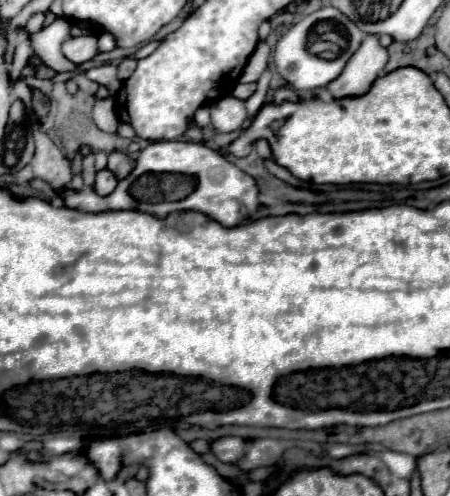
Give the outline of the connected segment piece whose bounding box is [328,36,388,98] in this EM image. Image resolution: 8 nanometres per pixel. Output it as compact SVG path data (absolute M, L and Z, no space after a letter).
M368 36L346 64L346 70L330 82L328 90L334 98L362 96L370 90L374 80L382 74L388 62L388 52L378 44L376 36Z

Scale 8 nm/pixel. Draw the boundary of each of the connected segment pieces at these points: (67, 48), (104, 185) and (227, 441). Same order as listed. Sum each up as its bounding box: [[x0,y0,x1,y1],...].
[[62,34,98,56],[94,170,118,196],[212,436,244,464]]

